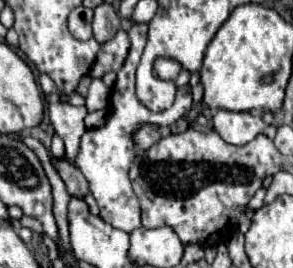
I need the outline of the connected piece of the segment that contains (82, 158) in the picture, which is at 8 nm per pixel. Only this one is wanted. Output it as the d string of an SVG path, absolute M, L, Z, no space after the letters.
M133 24L129 30L131 38L131 50L129 56L123 64L123 68L117 72L117 82L111 88L109 96L109 106L111 114L107 118L107 124L101 128L89 128L81 136L79 144L79 154L75 156L75 166L83 172L83 176L89 180L89 190L97 200L97 206L101 210L101 218L109 222L111 226L123 230L123 232L133 232L135 228L141 226L141 210L139 210L139 200L131 188L129 180L129 168L135 158L135 144L133 144L133 132L143 128L145 124L151 126L171 126L175 120L183 118L191 110L191 88L181 86L177 88L177 98L169 110L163 112L151 112L145 108L137 96L135 96L135 68L139 64L139 58L143 54L145 42L147 42L147 24Z

